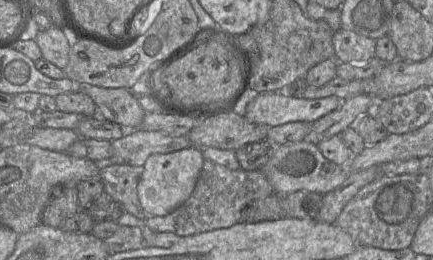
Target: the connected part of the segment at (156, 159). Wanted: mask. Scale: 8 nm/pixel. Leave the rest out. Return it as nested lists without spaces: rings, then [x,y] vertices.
[[[195,147],[151,154],[143,165],[143,173],[137,186],[138,198],[147,218],[165,216],[183,204],[195,188],[203,162],[202,150]]]

